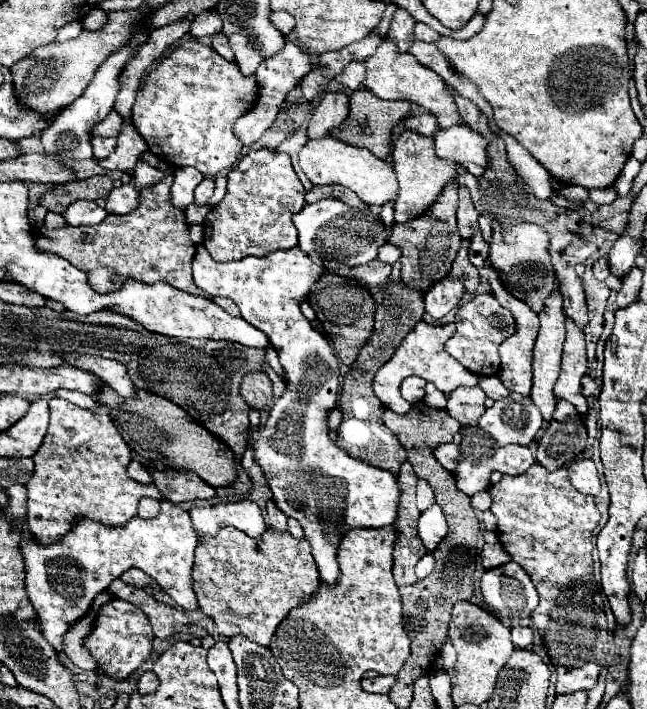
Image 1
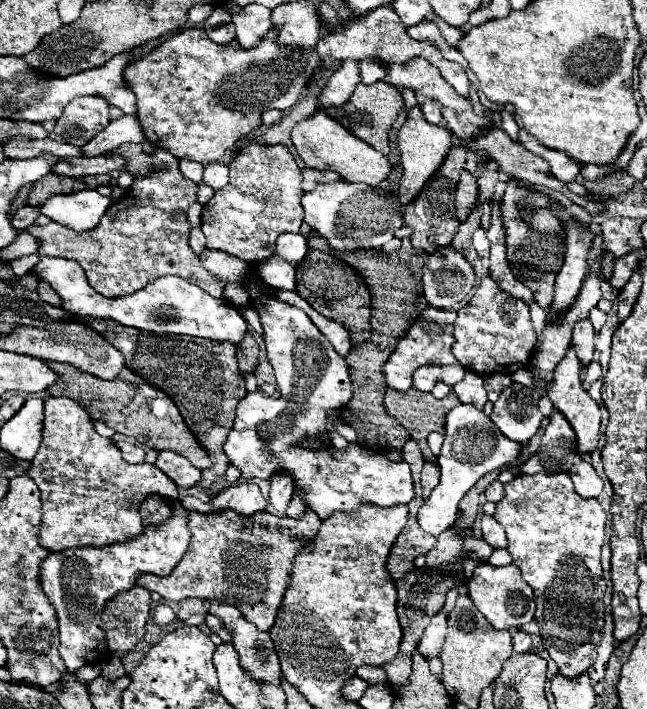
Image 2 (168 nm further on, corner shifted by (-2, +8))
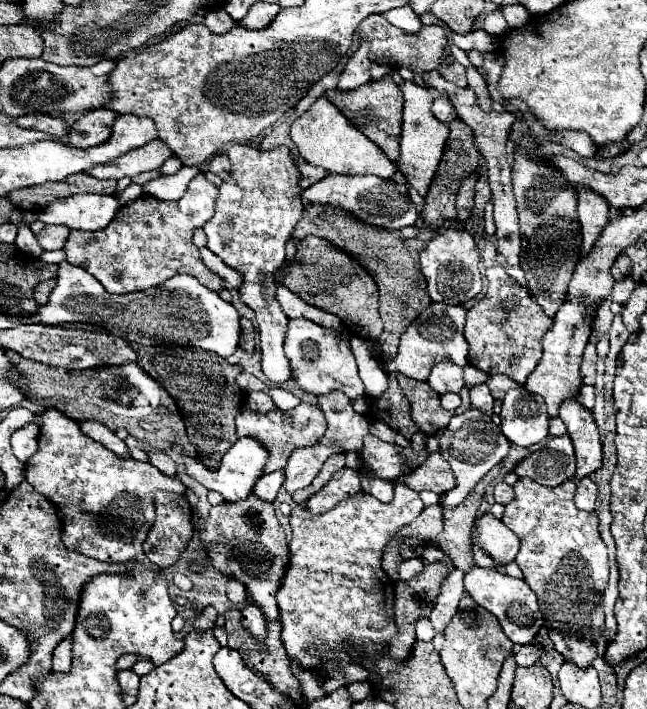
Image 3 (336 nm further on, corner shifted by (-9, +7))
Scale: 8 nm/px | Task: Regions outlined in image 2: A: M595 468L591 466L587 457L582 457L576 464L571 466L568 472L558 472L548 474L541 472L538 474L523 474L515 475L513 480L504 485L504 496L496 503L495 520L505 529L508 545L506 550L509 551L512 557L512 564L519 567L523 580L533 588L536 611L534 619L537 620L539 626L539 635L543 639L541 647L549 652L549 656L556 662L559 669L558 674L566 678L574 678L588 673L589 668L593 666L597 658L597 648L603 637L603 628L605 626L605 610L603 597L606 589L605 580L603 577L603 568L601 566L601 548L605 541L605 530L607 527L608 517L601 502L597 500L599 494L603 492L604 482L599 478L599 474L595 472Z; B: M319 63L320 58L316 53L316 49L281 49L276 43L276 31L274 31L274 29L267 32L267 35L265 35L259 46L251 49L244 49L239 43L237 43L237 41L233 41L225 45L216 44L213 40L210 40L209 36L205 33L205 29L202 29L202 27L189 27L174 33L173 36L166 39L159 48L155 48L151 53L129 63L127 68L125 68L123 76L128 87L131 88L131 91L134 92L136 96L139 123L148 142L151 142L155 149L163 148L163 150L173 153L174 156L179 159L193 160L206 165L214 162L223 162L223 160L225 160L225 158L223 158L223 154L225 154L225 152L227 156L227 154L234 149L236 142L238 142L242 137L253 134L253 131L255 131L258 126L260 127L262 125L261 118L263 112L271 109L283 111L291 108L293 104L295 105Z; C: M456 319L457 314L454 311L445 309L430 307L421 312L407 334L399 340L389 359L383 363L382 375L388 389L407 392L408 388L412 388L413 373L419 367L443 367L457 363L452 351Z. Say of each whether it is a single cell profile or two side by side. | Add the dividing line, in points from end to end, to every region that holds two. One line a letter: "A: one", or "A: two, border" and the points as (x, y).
A: two, border (568, 472), (574, 489), (580, 495), (596, 498)
B: one
C: one

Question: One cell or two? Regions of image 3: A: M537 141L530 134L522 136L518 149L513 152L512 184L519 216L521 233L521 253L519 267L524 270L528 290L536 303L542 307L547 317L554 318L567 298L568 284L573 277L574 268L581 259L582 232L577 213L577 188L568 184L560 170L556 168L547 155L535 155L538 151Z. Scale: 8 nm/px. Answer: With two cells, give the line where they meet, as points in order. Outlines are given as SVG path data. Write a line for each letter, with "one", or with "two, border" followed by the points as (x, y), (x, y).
A: one

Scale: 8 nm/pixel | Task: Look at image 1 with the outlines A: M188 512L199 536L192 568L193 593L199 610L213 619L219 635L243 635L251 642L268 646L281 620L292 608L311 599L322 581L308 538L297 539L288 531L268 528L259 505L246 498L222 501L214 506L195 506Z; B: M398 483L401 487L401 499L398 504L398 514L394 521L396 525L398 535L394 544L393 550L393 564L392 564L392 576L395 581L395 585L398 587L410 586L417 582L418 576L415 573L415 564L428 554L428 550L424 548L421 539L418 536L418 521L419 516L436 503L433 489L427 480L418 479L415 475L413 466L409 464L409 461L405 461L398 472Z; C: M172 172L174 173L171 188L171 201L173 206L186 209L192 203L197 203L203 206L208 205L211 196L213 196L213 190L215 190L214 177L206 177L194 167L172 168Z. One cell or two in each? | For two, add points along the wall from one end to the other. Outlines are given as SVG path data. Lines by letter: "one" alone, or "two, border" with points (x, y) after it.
A: two, border (267, 528), (259, 536), (251, 537), (233, 525), (225, 525), (215, 534), (199, 536)
B: two, border (418, 479), (415, 485), (415, 502), (416, 507), (422, 512)
C: two, border (205, 176), (193, 190), (194, 202)

